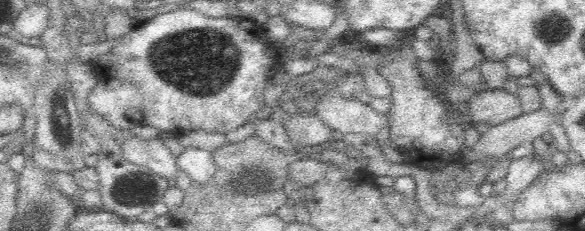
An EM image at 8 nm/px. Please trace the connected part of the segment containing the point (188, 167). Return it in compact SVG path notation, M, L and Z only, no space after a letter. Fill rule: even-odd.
M188 147L177 157L178 172L184 172L200 183L208 181L215 173L214 156L206 149Z

